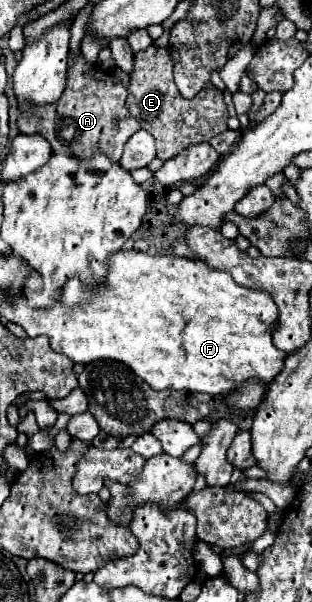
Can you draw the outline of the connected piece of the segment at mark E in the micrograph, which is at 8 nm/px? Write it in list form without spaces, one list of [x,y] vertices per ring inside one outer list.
[[[150,45],[146,51],[134,55],[134,69],[130,71],[126,101],[132,117],[136,117],[142,129],[150,131],[150,135],[156,139],[156,151],[162,161],[176,157],[194,143],[208,143],[212,137],[228,129],[228,109],[224,103],[224,95],[212,83],[206,83],[206,87],[194,99],[182,99],[172,77],[172,53],[174,49],[170,45]]]

